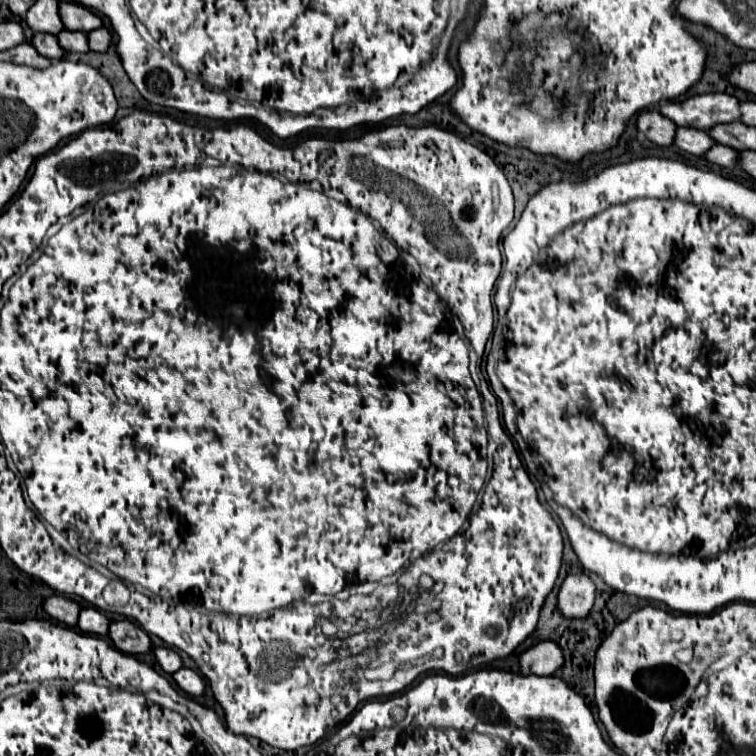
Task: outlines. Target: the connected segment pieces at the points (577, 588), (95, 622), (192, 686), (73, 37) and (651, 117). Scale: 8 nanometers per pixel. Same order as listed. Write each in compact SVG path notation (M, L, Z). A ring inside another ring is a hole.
M568 575L556 597L556 607L566 619L586 619L594 605L596 587L586 575Z
M84 607L84 609L80 611L78 629L80 629L82 633L106 637L108 625L110 625L110 619L108 619L106 615L102 615L98 609L94 609L94 607Z
M182 667L178 673L174 673L172 675L172 679L176 681L176 685L184 691L184 693L188 693L188 695L192 695L192 697L198 697L198 695L202 695L204 693L204 679L196 673L196 671L192 671L192 669L186 669L186 667Z
M60 31L58 33L58 43L64 51L72 51L72 53L88 53L88 41L86 41L86 33L82 31Z
M656 109L640 113L636 119L636 127L640 133L644 133L656 145L666 147L666 145L672 145L672 141L674 141L676 125L670 119L666 119L664 115L660 115Z

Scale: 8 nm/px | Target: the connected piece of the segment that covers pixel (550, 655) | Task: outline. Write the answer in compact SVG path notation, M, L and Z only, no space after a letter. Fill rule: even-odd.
M540 641L520 655L520 675L552 675L562 663L560 647L552 641Z

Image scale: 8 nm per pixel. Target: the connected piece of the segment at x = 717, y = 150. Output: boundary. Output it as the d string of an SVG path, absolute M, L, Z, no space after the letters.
M714 145L710 147L710 151L704 155L706 161L716 163L720 167L734 167L738 163L738 151L724 147L724 145Z

